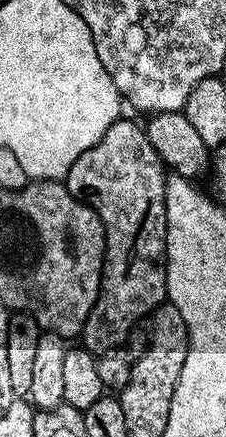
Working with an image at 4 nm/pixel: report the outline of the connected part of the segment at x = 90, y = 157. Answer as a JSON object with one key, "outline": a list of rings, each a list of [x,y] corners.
{"outline":[[[122,117],[108,127],[107,133],[91,149],[67,168],[63,182],[73,198],[82,200],[92,207],[101,219],[105,230],[105,265],[101,268],[101,291],[85,322],[83,346],[94,353],[104,353],[126,342],[128,330],[140,324],[160,303],[166,302],[165,272],[162,260],[165,257],[165,185],[161,158],[151,149],[145,136],[145,128],[139,122],[132,123]]]}

